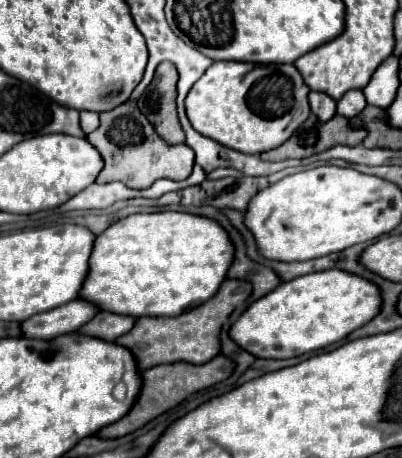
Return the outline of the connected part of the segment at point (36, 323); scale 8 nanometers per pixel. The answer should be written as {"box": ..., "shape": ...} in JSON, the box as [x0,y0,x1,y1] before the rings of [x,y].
{"box":[22,298,100,340],"shape":[[[76,298],[72,302],[66,302],[58,308],[54,308],[54,310],[48,310],[48,312],[28,318],[26,322],[22,322],[22,330],[24,330],[24,336],[50,340],[52,336],[80,330],[98,312],[100,310],[96,304],[92,304],[84,298]]]}

